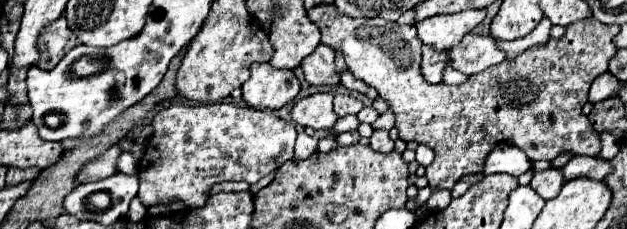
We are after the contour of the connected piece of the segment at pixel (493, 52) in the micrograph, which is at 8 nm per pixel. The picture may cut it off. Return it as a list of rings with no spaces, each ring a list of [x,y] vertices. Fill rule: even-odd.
[[[467,34],[463,40],[447,50],[447,64],[463,74],[477,74],[493,64],[505,60],[505,54],[489,36]]]

